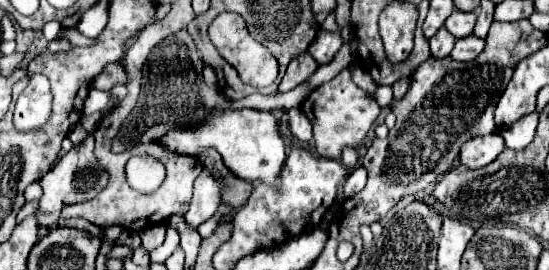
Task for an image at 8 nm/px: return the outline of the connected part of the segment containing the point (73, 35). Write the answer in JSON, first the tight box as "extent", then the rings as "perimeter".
{"extent":[60,28,98,46],"perimeter":[[[70,28],[70,30],[62,30],[60,32],[60,36],[68,36],[68,40],[74,44],[74,46],[94,46],[94,44],[98,44],[98,38],[86,38],[86,36],[82,36],[76,28]]]}

